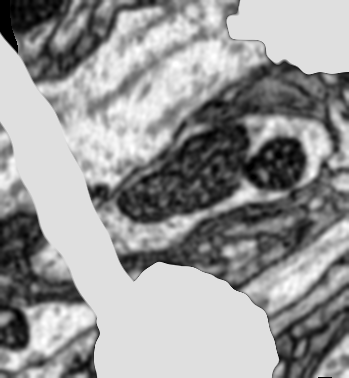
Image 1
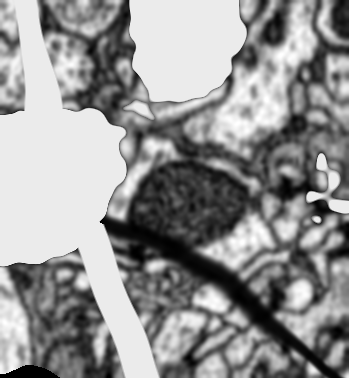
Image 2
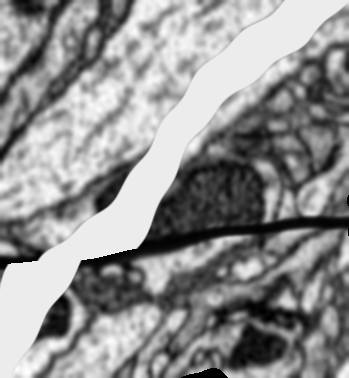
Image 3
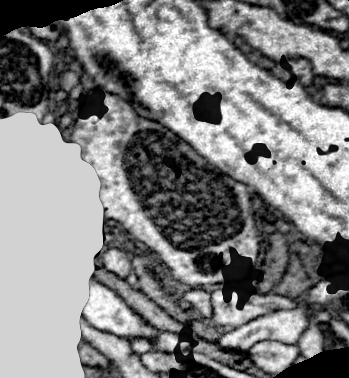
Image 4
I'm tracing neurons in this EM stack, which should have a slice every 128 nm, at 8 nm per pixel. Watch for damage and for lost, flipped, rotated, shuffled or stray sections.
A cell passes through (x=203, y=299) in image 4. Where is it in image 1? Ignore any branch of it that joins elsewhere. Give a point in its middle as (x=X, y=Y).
(x=344, y=183)

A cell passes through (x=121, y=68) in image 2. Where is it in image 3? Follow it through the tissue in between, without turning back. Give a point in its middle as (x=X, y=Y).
(x=93, y=42)

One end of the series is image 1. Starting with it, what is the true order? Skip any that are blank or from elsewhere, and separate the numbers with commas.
1, 4, 3, 2

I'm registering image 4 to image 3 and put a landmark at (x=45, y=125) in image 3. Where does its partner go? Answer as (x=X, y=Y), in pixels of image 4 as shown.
(x=205, y=53)

